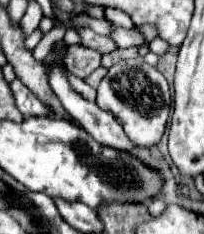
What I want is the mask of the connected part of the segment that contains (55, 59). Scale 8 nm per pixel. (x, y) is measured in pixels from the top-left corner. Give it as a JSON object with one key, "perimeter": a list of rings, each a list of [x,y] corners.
{"perimeter":[[[57,41],[55,45],[63,45],[63,49],[59,51],[59,53],[55,53],[55,51],[51,51],[45,59],[43,59],[43,65],[47,67],[47,77],[49,77],[49,87],[53,89],[53,93],[57,95],[57,99],[61,101],[61,105],[63,105],[63,109],[67,111],[67,115],[71,117],[71,119],[75,119],[89,135],[93,135],[99,143],[105,143],[105,145],[109,145],[109,147],[115,147],[115,149],[119,149],[119,151],[133,151],[135,149],[135,145],[127,139],[127,135],[125,135],[125,131],[123,131],[123,127],[119,125],[119,121],[111,115],[111,113],[107,113],[107,111],[103,111],[103,109],[99,109],[99,105],[95,103],[95,101],[89,101],[89,99],[85,99],[81,93],[77,93],[73,87],[71,87],[71,83],[69,83],[69,79],[67,79],[67,71],[63,69],[65,67],[65,63],[63,63],[63,59],[65,59],[65,53],[67,53],[67,45],[63,43],[63,41]]]}

